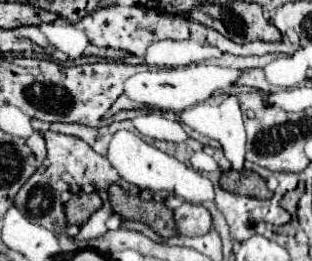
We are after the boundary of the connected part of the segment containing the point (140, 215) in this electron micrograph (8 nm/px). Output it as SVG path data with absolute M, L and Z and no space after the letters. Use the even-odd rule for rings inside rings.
M112 185L108 189L108 195L110 195L108 199L110 199L114 213L120 215L122 219L132 219L132 221L140 221L140 223L150 225L150 227L158 227L156 231L164 239L176 235L174 215L170 209L166 209L164 203L142 201L138 197L130 197L118 185Z

